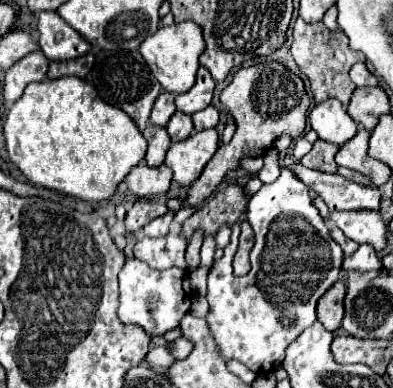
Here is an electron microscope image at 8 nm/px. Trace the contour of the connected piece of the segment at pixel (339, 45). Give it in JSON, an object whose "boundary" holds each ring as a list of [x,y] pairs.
{"boundary":[[[302,18],[296,20],[294,24],[294,32],[292,32],[292,58],[294,62],[298,64],[300,72],[308,76],[310,80],[310,86],[312,86],[312,94],[314,94],[314,102],[320,104],[328,98],[336,98],[340,100],[344,106],[348,106],[350,102],[350,96],[354,92],[354,84],[348,76],[350,68],[356,64],[356,62],[362,62],[366,60],[360,52],[354,52],[350,50],[348,46],[348,38],[346,34],[338,28],[338,30],[328,30],[322,22],[318,24],[306,24]]]}

